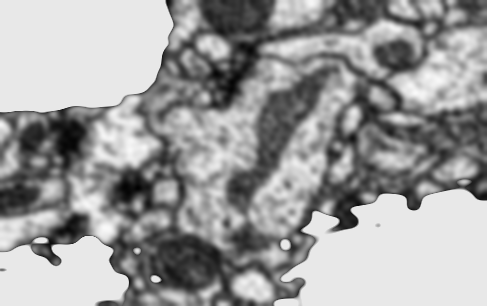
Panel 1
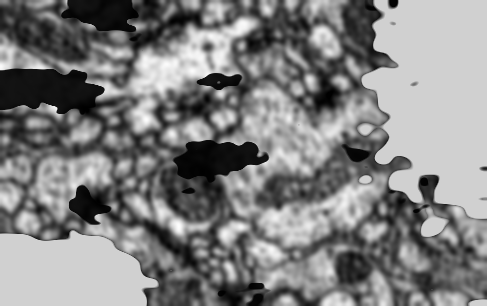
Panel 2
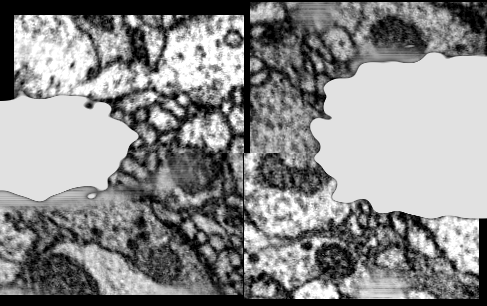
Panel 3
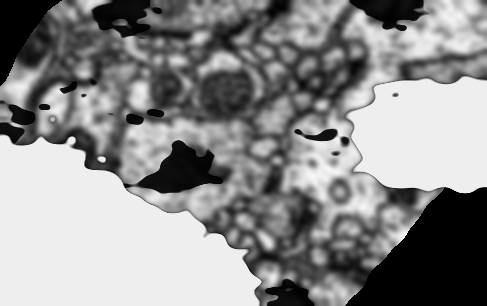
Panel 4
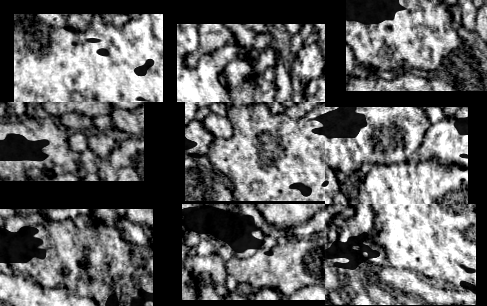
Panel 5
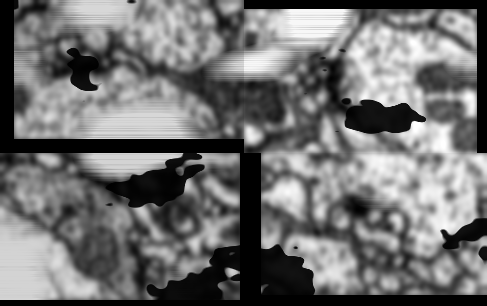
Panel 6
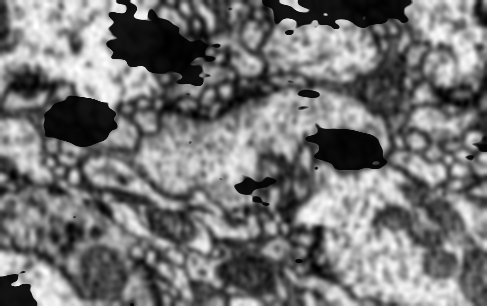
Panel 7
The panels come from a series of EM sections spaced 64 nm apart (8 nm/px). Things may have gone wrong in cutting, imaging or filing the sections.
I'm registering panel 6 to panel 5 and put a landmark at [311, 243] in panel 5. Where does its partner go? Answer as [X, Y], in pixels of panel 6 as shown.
[251, 81]

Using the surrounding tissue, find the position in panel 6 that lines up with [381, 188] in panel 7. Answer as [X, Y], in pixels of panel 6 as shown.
[432, 45]

